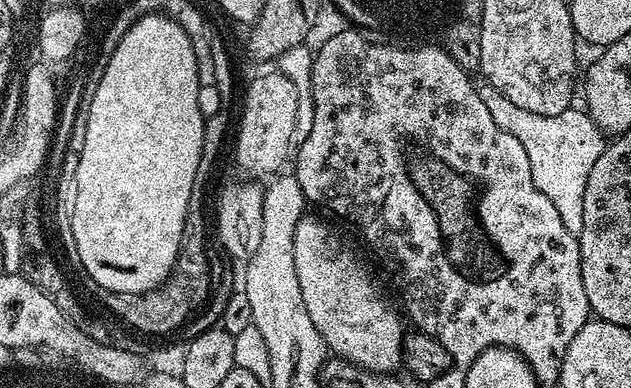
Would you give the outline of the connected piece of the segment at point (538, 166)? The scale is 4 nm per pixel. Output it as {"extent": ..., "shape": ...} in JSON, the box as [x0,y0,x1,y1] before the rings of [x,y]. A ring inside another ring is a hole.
{"extent":[479,82,606,237],"shape":[[[487,82],[479,85],[480,97],[494,117],[494,122],[502,126],[526,149],[526,158],[530,158],[530,174],[534,178],[534,186],[550,202],[554,202],[558,215],[562,218],[562,226],[570,230],[574,237],[582,234],[582,198],[586,194],[586,178],[590,178],[590,170],[594,170],[594,162],[602,158],[606,147],[605,133],[601,132],[587,111],[579,107],[567,108],[562,114],[530,114],[530,110],[522,110],[522,106],[514,106],[506,94],[502,94],[493,84]]]}

